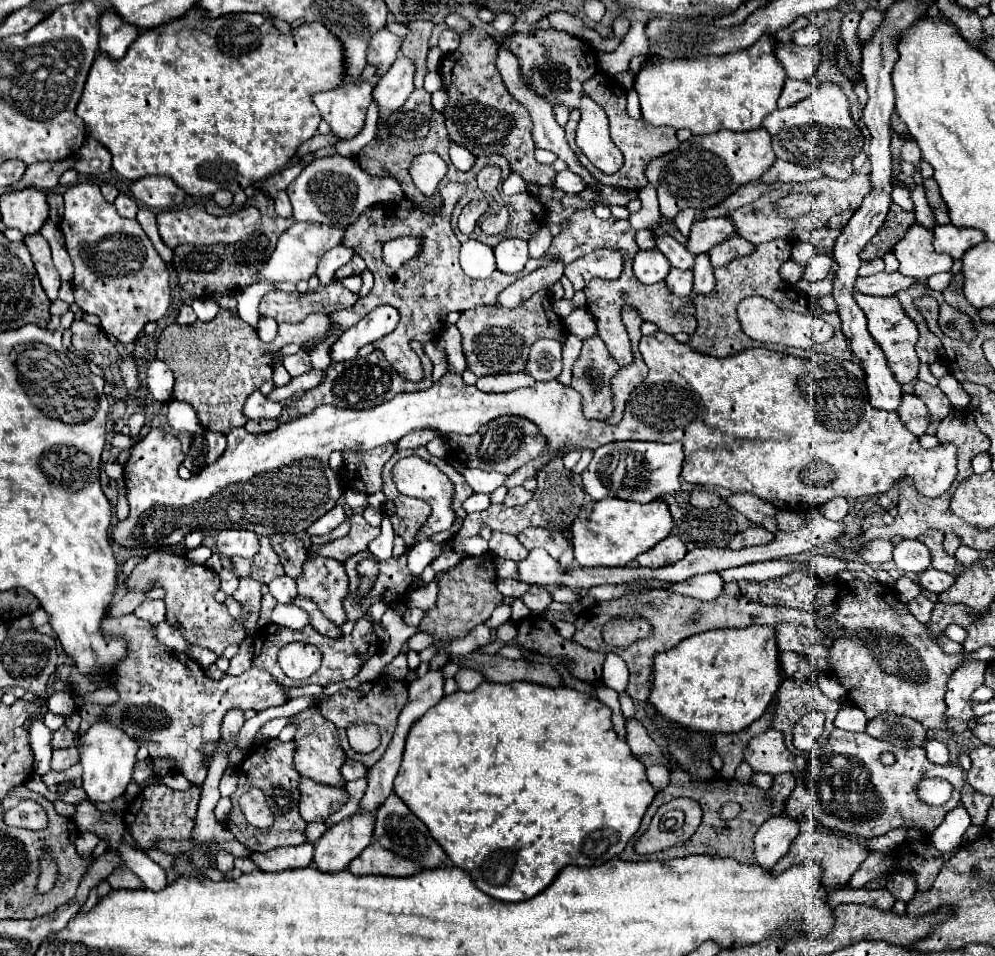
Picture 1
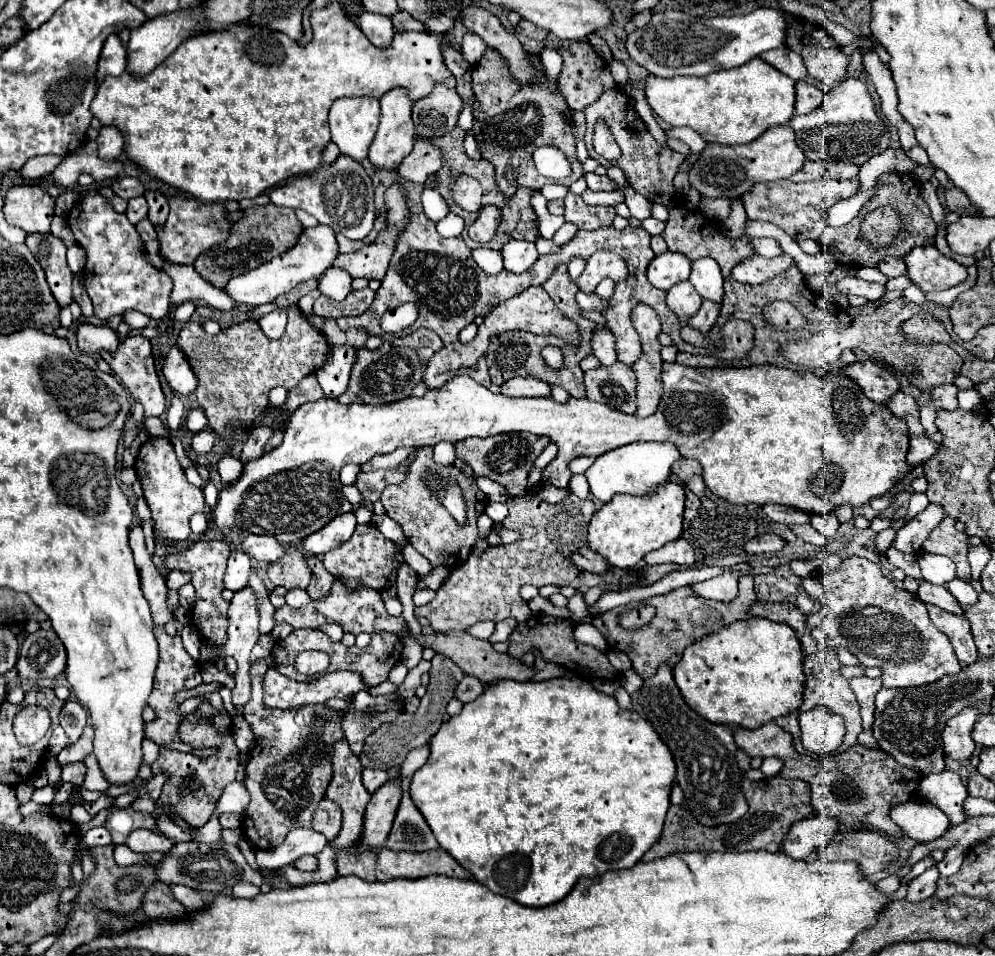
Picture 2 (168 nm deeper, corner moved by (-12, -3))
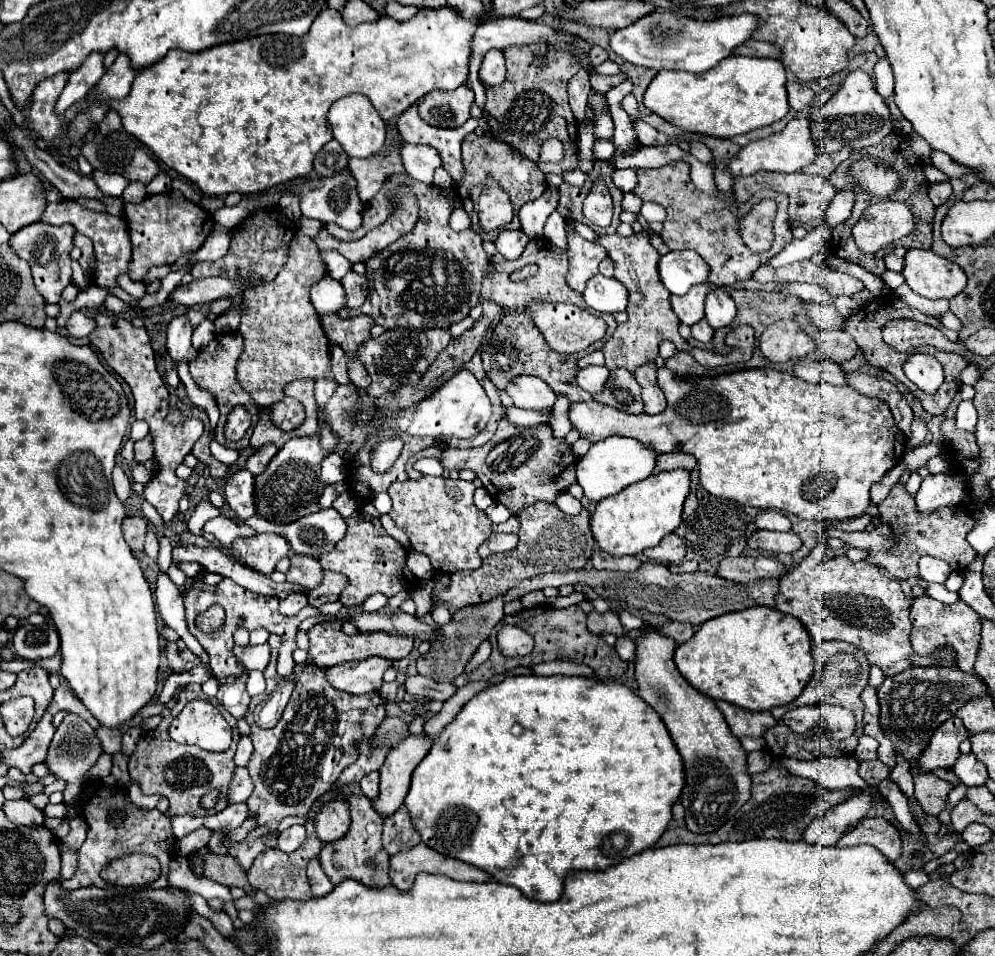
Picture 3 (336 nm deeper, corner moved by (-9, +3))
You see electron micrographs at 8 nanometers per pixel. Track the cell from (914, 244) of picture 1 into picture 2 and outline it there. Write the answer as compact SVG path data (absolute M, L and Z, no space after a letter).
M933 244L913 248L905 258L909 278L927 294L947 290L967 278L967 268L953 258L941 254Z

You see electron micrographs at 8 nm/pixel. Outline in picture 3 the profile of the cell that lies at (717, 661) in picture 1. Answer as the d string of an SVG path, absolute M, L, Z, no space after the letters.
M766 606L706 620L688 642L676 648L674 660L696 690L752 712L790 704L800 696L816 670L808 630L796 618Z

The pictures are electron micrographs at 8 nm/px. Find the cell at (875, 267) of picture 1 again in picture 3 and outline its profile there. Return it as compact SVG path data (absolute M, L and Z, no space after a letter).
M890 248L886 252L886 268L888 270L894 270L894 272L902 272L904 268L904 254L906 254L906 248Z

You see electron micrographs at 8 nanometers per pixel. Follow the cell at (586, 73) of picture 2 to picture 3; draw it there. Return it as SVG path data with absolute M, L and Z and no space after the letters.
M592 74L590 76L594 92L608 92L612 86L616 86L616 84L624 82L624 80L626 80L626 74L616 74L616 76L598 76L598 74Z

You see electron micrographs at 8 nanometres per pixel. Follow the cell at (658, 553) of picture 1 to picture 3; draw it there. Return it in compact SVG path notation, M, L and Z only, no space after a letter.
M672 532L672 534L666 534L658 546L644 550L644 556L660 564L680 564L686 556L686 546L682 538Z

